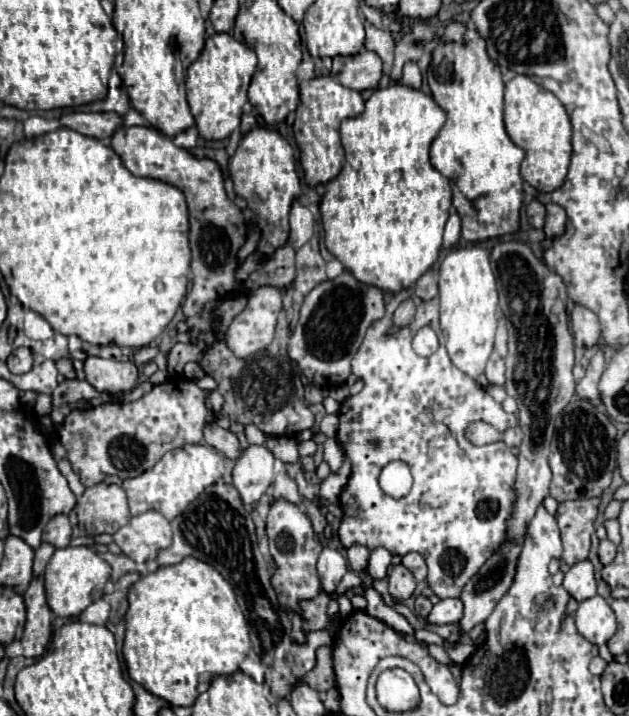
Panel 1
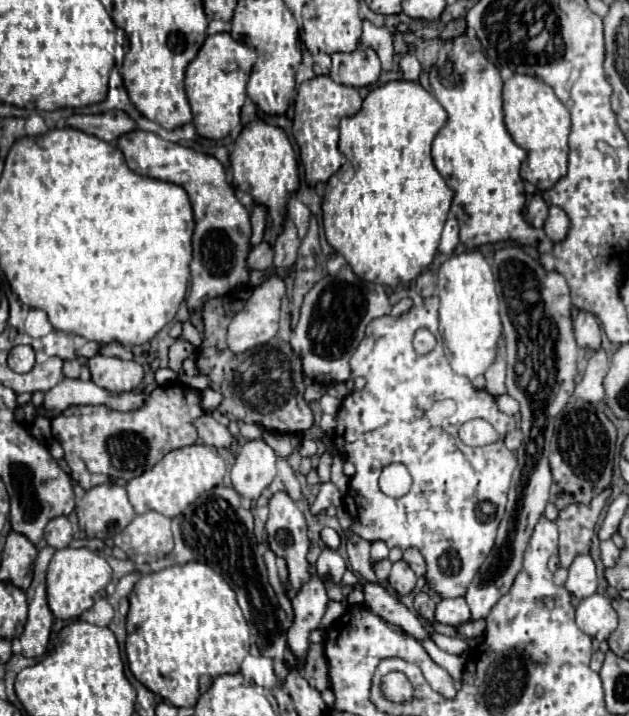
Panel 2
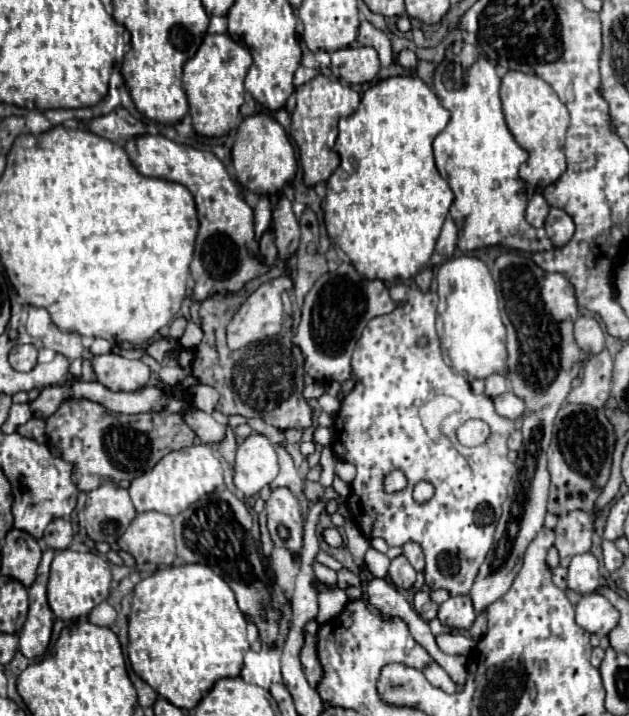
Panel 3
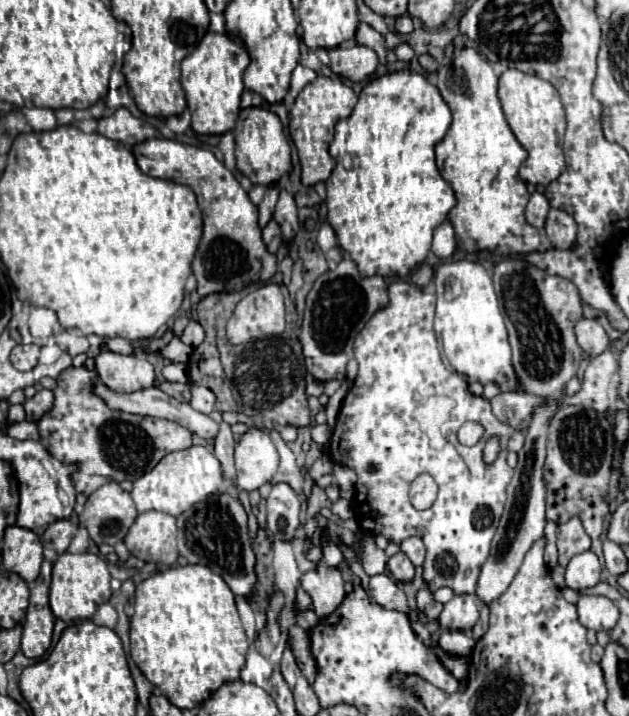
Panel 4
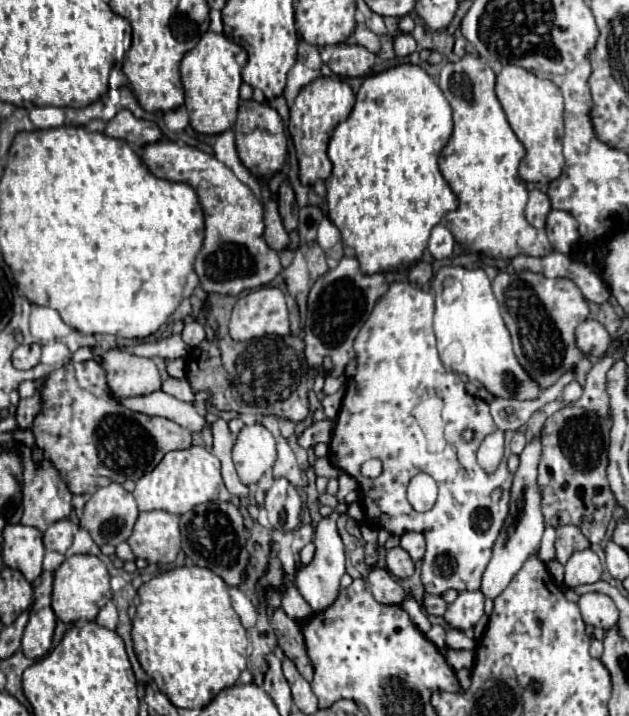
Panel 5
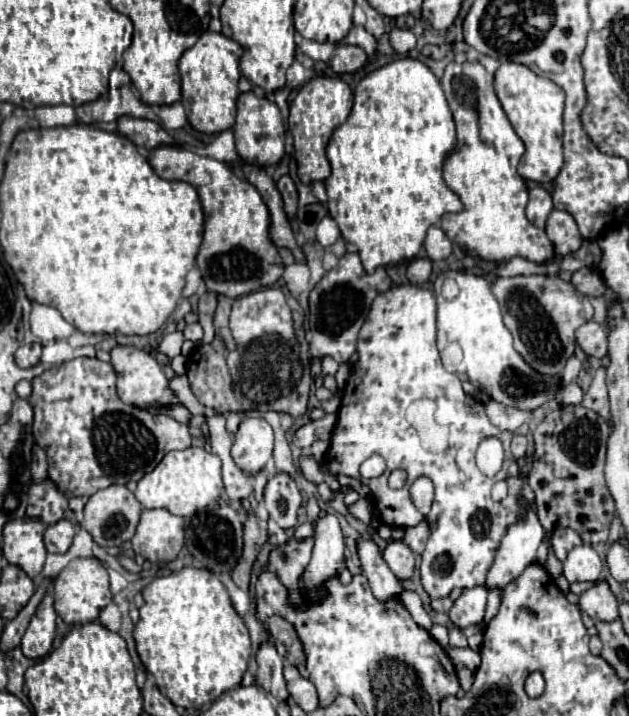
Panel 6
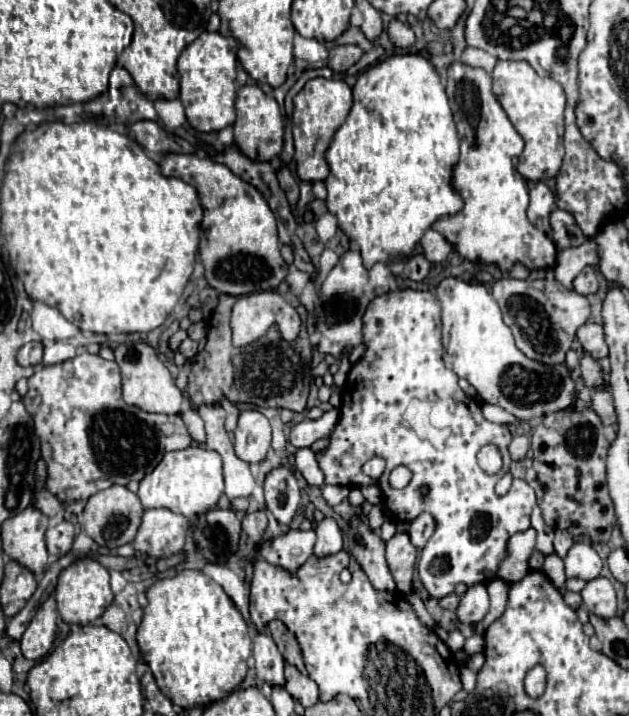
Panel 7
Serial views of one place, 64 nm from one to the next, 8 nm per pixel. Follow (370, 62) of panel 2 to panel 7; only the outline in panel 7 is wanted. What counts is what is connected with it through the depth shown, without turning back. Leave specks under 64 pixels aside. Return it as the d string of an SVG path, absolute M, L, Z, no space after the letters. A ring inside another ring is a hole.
M334 46L330 50L328 66L334 72L346 72L350 66L354 66L362 58L362 54L364 54L364 50L358 46Z

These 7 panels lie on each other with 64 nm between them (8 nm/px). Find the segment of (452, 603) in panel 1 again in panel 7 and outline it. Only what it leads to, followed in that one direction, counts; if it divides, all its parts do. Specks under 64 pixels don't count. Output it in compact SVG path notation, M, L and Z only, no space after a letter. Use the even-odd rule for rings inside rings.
M474 584L468 588L468 592L460 598L460 604L456 608L456 616L462 624L478 624L488 612L488 592L486 584Z

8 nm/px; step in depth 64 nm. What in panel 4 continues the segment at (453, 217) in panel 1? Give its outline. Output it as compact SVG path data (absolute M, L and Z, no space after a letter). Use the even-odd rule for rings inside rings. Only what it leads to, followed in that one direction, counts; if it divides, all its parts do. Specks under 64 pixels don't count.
M444 220L436 232L434 232L434 240L432 240L432 252L438 256L438 258L448 258L452 256L456 248L456 232L450 224L450 220Z

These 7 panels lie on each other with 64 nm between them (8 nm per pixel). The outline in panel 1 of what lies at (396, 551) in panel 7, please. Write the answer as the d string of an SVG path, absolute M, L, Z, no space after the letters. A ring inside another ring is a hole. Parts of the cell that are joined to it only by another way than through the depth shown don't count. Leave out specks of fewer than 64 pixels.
M400 564L400 566L394 566L392 572L388 574L388 588L394 600L408 600L414 594L416 582L410 570Z

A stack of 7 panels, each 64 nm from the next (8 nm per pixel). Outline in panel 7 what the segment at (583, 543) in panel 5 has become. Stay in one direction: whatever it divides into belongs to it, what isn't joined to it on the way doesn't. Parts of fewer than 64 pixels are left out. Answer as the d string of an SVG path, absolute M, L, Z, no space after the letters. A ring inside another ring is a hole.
M556 530L554 552L556 552L560 558L564 558L566 552L570 550L570 546L574 546L574 544L576 544L576 542L574 542L574 538L572 538L572 534L570 534L568 530Z

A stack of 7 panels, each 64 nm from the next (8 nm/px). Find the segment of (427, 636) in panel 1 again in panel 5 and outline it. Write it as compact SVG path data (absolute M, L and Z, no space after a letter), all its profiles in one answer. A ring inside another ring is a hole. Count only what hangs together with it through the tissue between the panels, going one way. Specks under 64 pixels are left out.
M450 628L446 632L446 646L454 648L454 650L472 650L476 646L476 642L472 638L468 638L462 630Z

